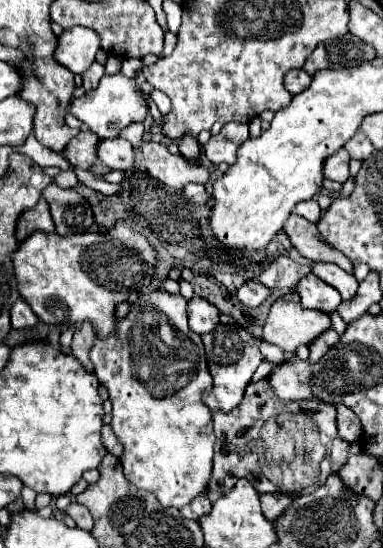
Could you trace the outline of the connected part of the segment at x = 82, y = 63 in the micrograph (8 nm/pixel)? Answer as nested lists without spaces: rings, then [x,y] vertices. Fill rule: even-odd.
[[[73,27],[63,31],[55,51],[55,59],[73,73],[85,73],[101,49],[101,39],[89,27]]]

